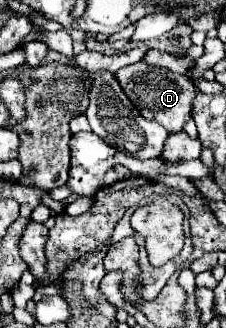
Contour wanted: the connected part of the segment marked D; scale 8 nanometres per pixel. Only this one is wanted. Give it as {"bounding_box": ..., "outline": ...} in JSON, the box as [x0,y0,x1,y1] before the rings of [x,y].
{"bounding_box":[117,61,195,133],"outline":[[[139,61],[133,65],[121,67],[117,71],[117,81],[121,83],[121,89],[131,99],[131,103],[139,109],[139,113],[145,119],[161,123],[167,131],[177,133],[183,129],[185,121],[191,119],[191,103],[193,103],[195,87],[189,77],[175,75],[165,67],[153,67],[153,65],[147,65],[145,61]]]}

